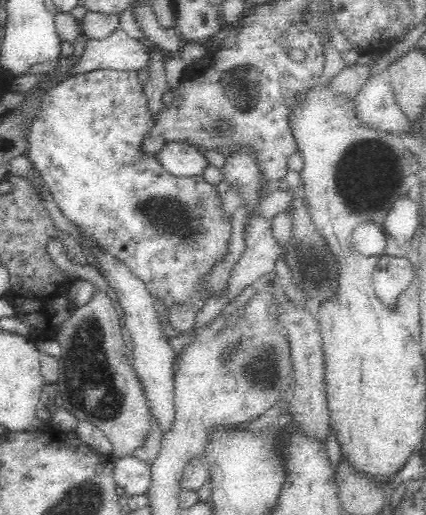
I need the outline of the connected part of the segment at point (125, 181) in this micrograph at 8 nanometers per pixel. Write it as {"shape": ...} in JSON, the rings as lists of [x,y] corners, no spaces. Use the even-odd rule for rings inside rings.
{"shape":[[[97,68],[97,70],[91,70],[91,72],[71,74],[63,82],[57,83],[42,98],[41,106],[42,109],[32,120],[32,125],[30,126],[29,148],[26,151],[26,156],[39,172],[39,175],[43,175],[43,181],[47,183],[47,187],[51,188],[54,201],[64,217],[74,223],[83,238],[91,241],[91,244],[95,245],[99,252],[107,253],[107,256],[111,257],[112,260],[123,264],[129,273],[144,283],[153,298],[161,300],[161,304],[167,310],[171,307],[179,307],[179,309],[191,307],[196,314],[205,306],[205,302],[209,298],[223,298],[227,294],[227,289],[231,287],[229,285],[229,282],[231,282],[230,274],[234,266],[229,270],[228,282],[221,291],[213,291],[210,276],[216,264],[220,263],[229,254],[229,242],[231,242],[231,230],[233,230],[231,228],[232,222],[227,216],[223,216],[223,200],[217,194],[216,181],[210,182],[203,177],[175,177],[175,175],[167,173],[163,163],[159,163],[159,154],[161,152],[146,150],[145,140],[150,136],[151,129],[157,125],[157,113],[150,106],[145,87],[143,89],[141,82],[139,82],[137,71]]]}

